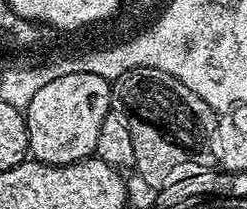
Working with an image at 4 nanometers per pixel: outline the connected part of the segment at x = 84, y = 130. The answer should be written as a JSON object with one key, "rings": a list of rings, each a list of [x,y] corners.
{"rings":[[[67,75],[50,81],[45,88],[38,89],[25,109],[27,120],[27,149],[30,157],[36,162],[44,162],[46,166],[64,166],[90,158],[97,148],[97,136],[101,132],[101,124],[105,116],[113,109],[113,86],[110,81],[97,75]]]}

